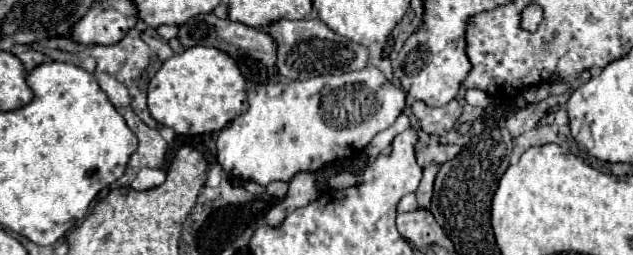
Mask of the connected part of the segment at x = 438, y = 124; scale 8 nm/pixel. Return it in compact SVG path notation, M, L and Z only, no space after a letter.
M415 101L411 109L421 129L429 135L447 135L447 131L455 127L459 115L463 113L463 107L459 101L451 101L445 107L429 107L429 105L423 105L423 101Z

